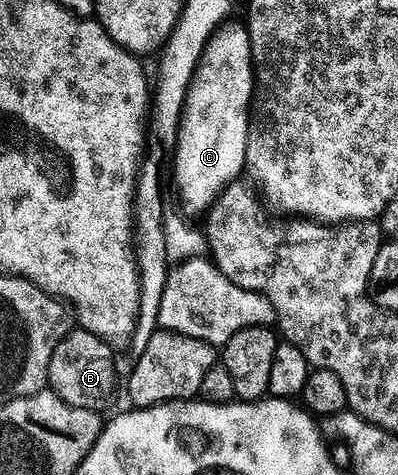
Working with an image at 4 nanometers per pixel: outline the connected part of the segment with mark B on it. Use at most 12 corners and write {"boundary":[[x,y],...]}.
{"boundary":[[75,332],[55,346],[48,385],[100,413],[116,393],[113,346]]}

